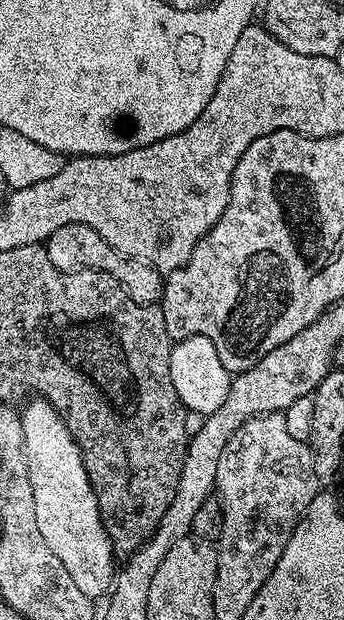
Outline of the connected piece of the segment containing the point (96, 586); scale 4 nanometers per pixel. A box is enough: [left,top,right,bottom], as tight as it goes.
[21,397,116,601]

